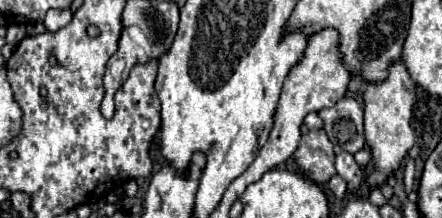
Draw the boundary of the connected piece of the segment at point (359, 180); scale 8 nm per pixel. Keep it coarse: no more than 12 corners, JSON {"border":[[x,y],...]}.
{"border":[[404,60],[366,82],[366,142],[376,168],[364,176],[352,154],[336,172],[362,194],[382,184],[414,146],[416,102]]}

